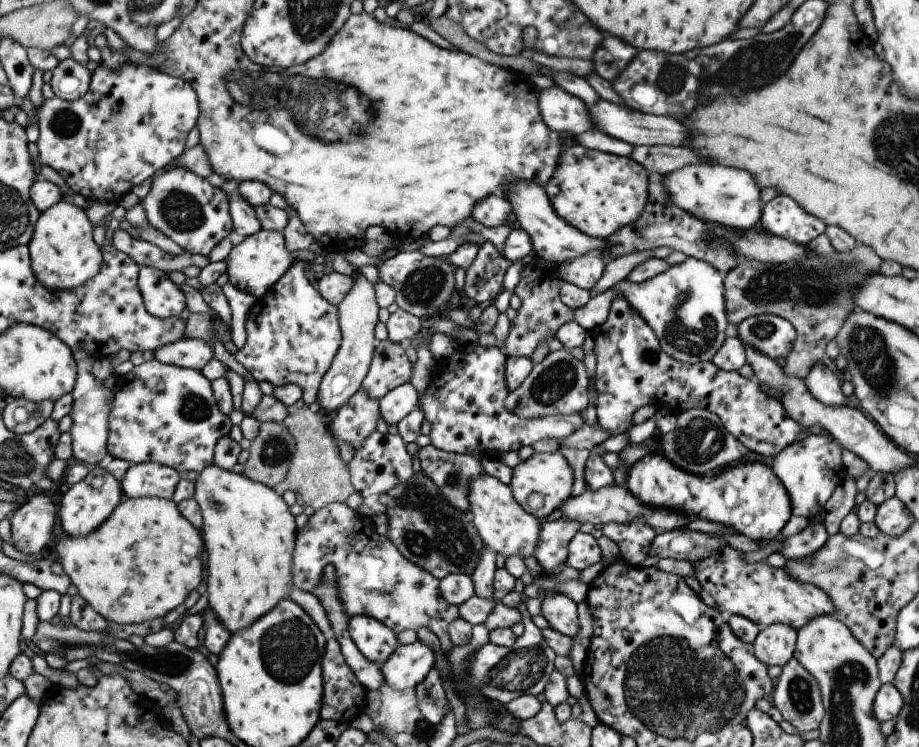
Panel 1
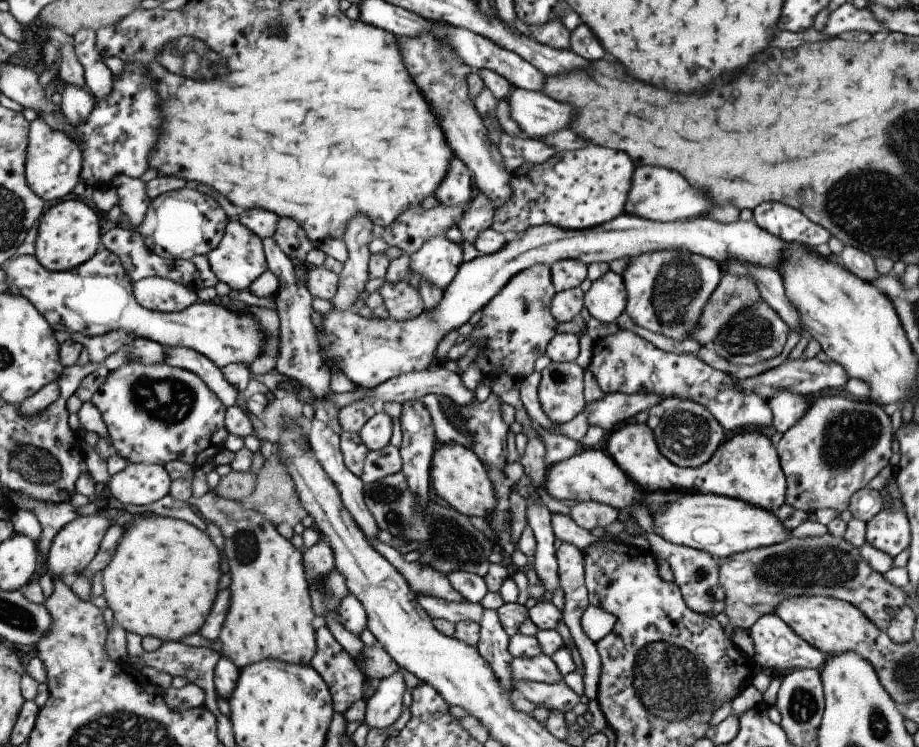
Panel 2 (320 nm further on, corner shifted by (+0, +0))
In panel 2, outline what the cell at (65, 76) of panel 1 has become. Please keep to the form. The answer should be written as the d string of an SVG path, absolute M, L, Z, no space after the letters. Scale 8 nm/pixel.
M67 84L62 93L62 102L64 116L71 125L79 127L89 121L97 99L89 95L86 89L78 88L74 85Z

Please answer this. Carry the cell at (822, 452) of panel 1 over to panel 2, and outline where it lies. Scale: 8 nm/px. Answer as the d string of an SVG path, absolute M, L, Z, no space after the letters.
M818 396L810 398L804 416L789 428L775 446L778 462L785 478L784 504L811 514L817 509L831 508L841 513L847 509L850 497L867 483L885 465L892 455L891 424L889 416L875 402L849 400L845 396Z

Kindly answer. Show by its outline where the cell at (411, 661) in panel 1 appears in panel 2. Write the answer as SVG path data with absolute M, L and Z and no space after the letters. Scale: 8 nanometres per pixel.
M401 672L378 678L377 690L366 701L364 722L368 728L385 729L397 720L405 690Z

